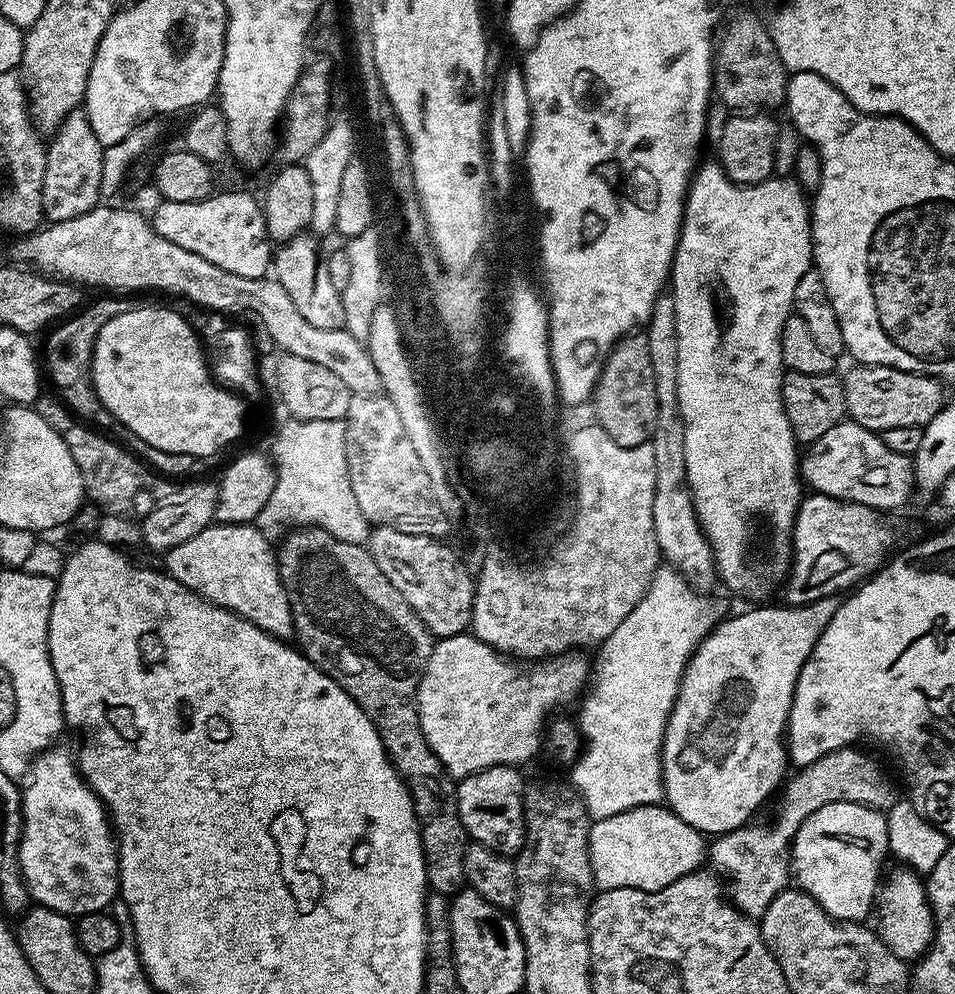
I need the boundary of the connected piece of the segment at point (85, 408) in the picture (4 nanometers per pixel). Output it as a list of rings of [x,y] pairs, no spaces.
[[[116,299],[120,300],[100,300],[97,304],[90,305],[88,309],[85,307],[83,310],[77,311],[71,318],[57,323],[55,327],[47,333],[47,335],[49,334],[48,364],[46,360],[47,375],[48,372],[52,375],[52,380],[56,383],[57,388],[55,391],[58,393],[59,399],[67,404],[69,409],[71,409],[81,421],[91,422],[97,429],[103,430],[111,439],[115,440],[116,443],[123,444],[129,452],[151,465],[155,471],[169,478],[187,477],[184,475],[191,470],[192,464],[194,464],[193,457],[187,456],[186,454],[174,454],[166,450],[158,450],[154,446],[142,442],[142,438],[138,438],[135,434],[128,431],[126,426],[119,424],[119,422],[106,411],[102,406],[102,402],[96,396],[96,388],[92,385],[92,351],[96,345],[98,334],[102,330],[102,326],[106,326],[106,322],[110,322],[110,318],[130,311],[134,306],[133,301],[128,301],[131,299]]]

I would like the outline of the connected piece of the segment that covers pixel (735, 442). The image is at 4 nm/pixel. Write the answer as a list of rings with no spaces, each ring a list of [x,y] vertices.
[[[701,163],[697,167],[688,194],[684,198],[684,227],[680,229],[680,241],[676,256],[672,260],[670,295],[674,302],[674,314],[678,322],[678,402],[684,423],[684,450],[686,452],[686,478],[688,491],[692,493],[692,504],[704,536],[712,547],[716,563],[716,575],[721,585],[725,584],[736,596],[745,596],[748,602],[764,602],[768,595],[783,585],[792,566],[792,527],[802,499],[802,477],[798,463],[798,441],[792,435],[790,422],[786,418],[784,403],[780,397],[780,381],[784,379],[785,367],[780,349],[780,331],[786,318],[793,315],[792,299],[798,278],[813,267],[812,259],[812,217],[810,200],[795,179],[784,178],[780,184],[735,184],[724,173],[719,163]]]

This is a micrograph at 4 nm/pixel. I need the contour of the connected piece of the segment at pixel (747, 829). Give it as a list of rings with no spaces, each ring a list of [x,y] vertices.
[[[856,746],[839,748],[818,758],[818,762],[803,765],[797,771],[800,773],[783,785],[779,793],[780,805],[776,808],[772,824],[752,822],[743,828],[735,828],[733,832],[717,835],[713,839],[716,841],[711,841],[707,859],[726,881],[726,892],[731,903],[744,915],[753,918],[763,916],[770,902],[774,902],[774,898],[789,887],[792,838],[800,829],[800,823],[810,818],[814,810],[839,800],[881,810],[887,810],[896,803],[898,793],[888,781],[887,774],[860,750]]]

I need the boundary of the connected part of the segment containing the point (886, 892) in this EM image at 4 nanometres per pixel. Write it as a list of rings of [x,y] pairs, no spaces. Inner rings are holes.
[[[907,866],[897,869],[897,872],[892,872],[889,876],[887,873],[879,885],[878,899],[874,904],[874,928],[882,943],[895,956],[905,962],[916,962],[932,944],[932,907],[928,904],[925,881]]]

